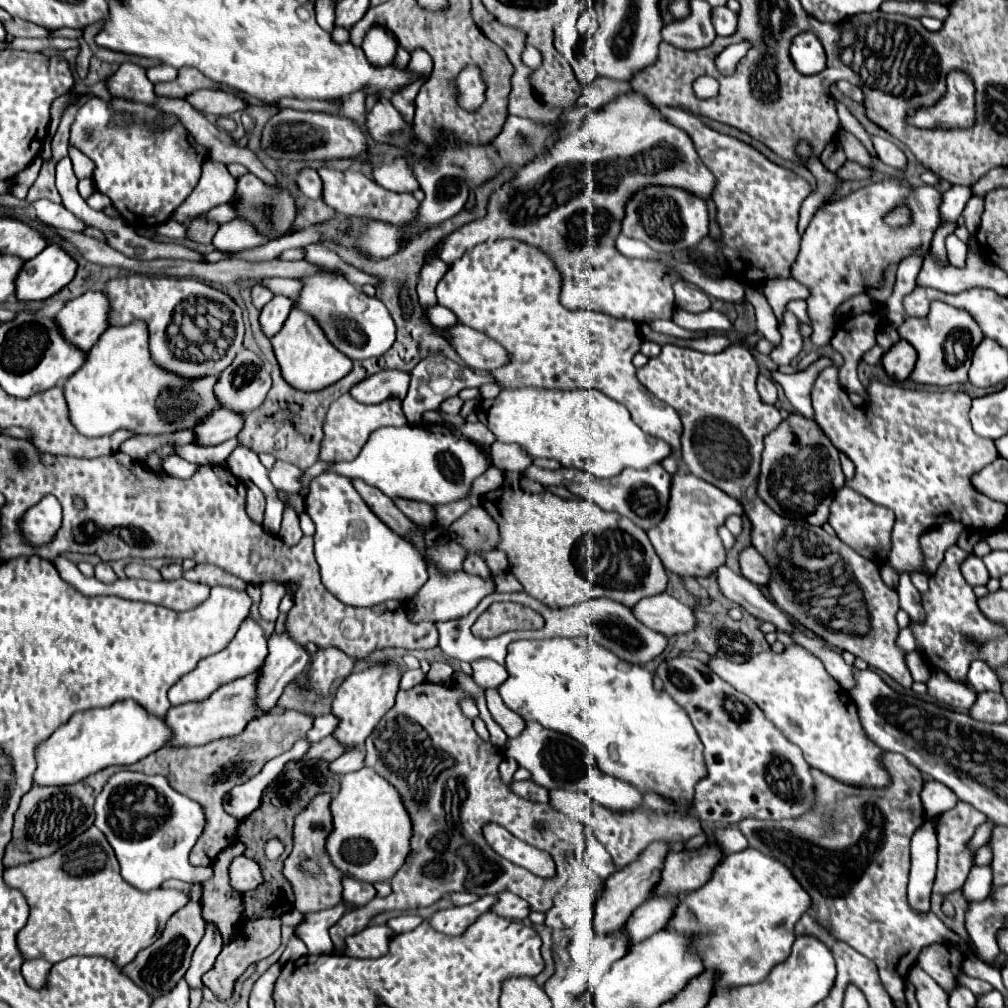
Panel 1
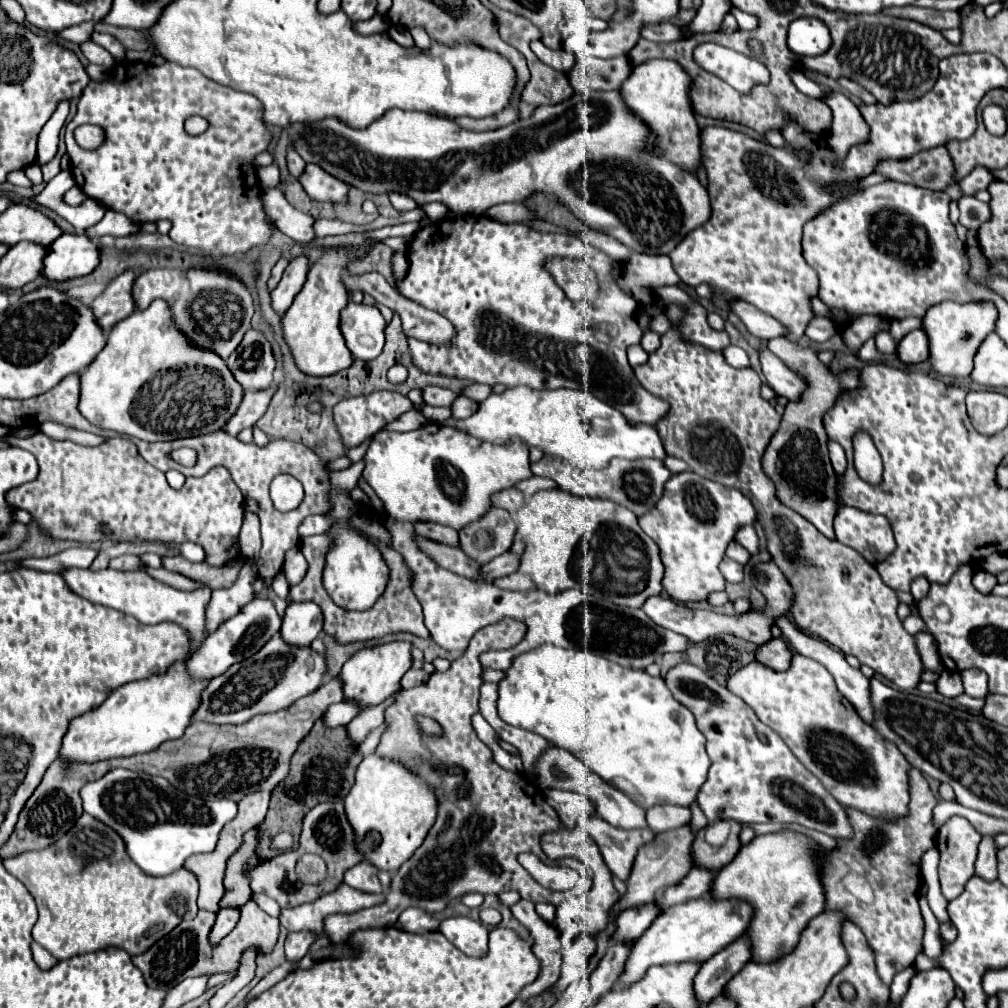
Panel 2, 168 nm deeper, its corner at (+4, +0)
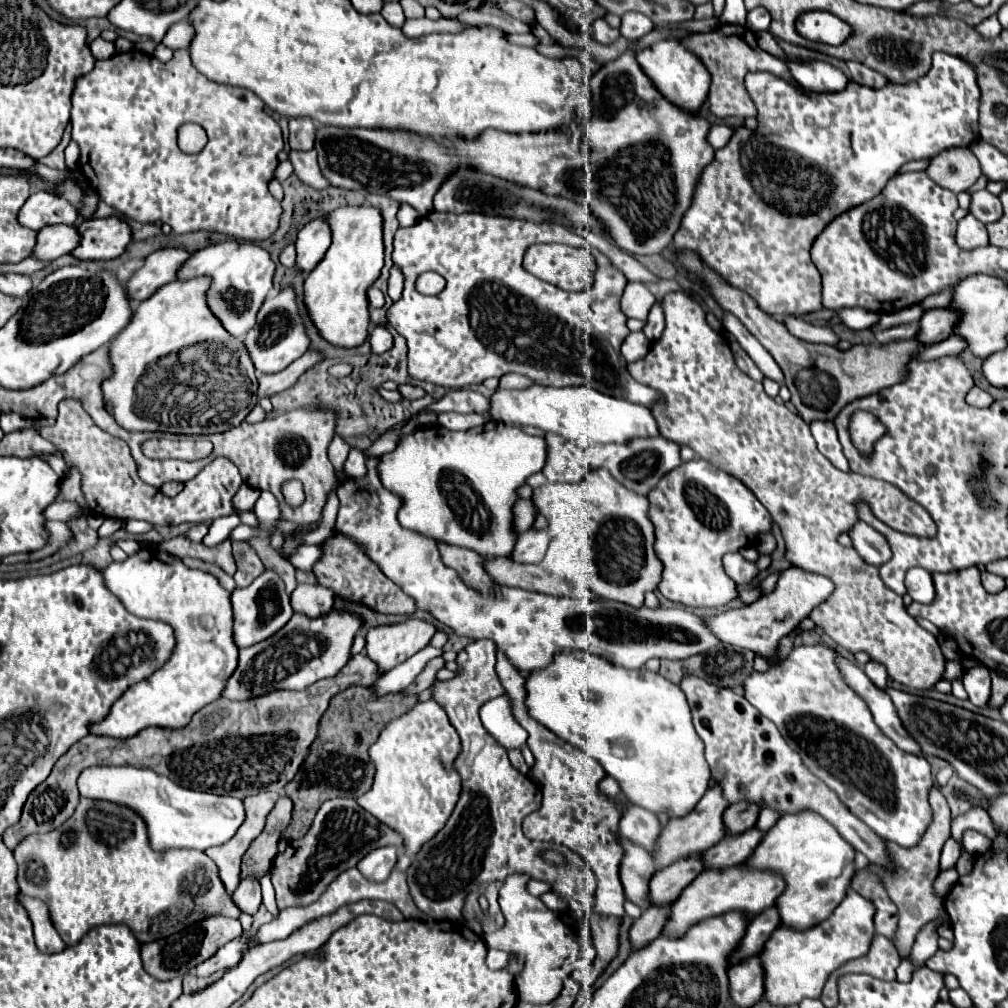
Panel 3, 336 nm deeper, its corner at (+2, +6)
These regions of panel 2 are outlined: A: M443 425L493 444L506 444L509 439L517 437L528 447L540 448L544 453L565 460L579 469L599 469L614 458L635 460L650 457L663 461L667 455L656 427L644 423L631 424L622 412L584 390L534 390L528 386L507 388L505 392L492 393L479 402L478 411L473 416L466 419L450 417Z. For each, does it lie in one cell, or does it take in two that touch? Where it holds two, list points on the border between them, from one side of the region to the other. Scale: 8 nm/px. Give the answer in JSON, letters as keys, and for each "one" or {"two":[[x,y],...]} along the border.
{"A":"one"}

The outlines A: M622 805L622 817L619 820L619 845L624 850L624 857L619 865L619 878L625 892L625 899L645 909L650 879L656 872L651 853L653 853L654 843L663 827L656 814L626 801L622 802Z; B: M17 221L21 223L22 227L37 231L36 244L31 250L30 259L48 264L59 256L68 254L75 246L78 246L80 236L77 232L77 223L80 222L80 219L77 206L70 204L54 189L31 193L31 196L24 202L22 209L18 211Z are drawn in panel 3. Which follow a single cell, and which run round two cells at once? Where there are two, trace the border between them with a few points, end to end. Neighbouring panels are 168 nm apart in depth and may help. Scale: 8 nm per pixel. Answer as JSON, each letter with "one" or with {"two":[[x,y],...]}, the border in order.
{"A":{"two":[[620,836],[638,843],[650,853]]},"B":{"two":[[76,225],[55,223],[36,230]]}}

